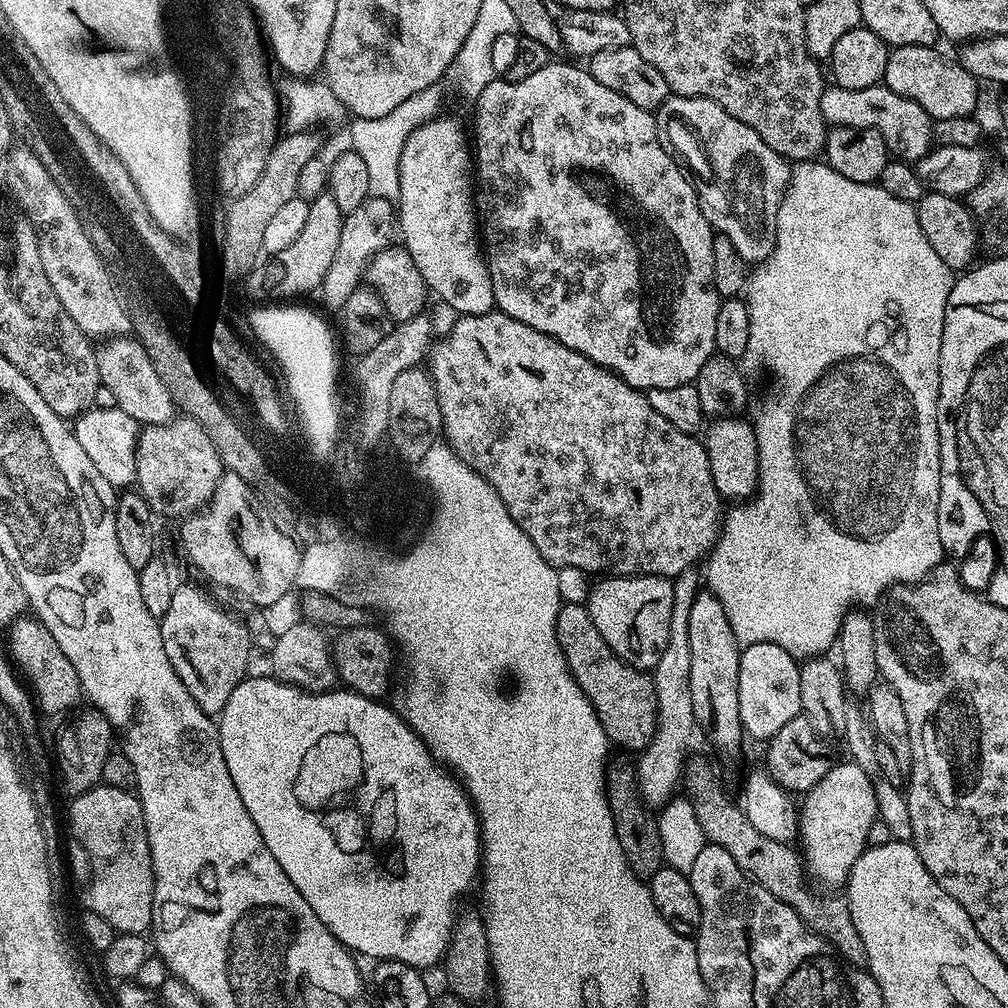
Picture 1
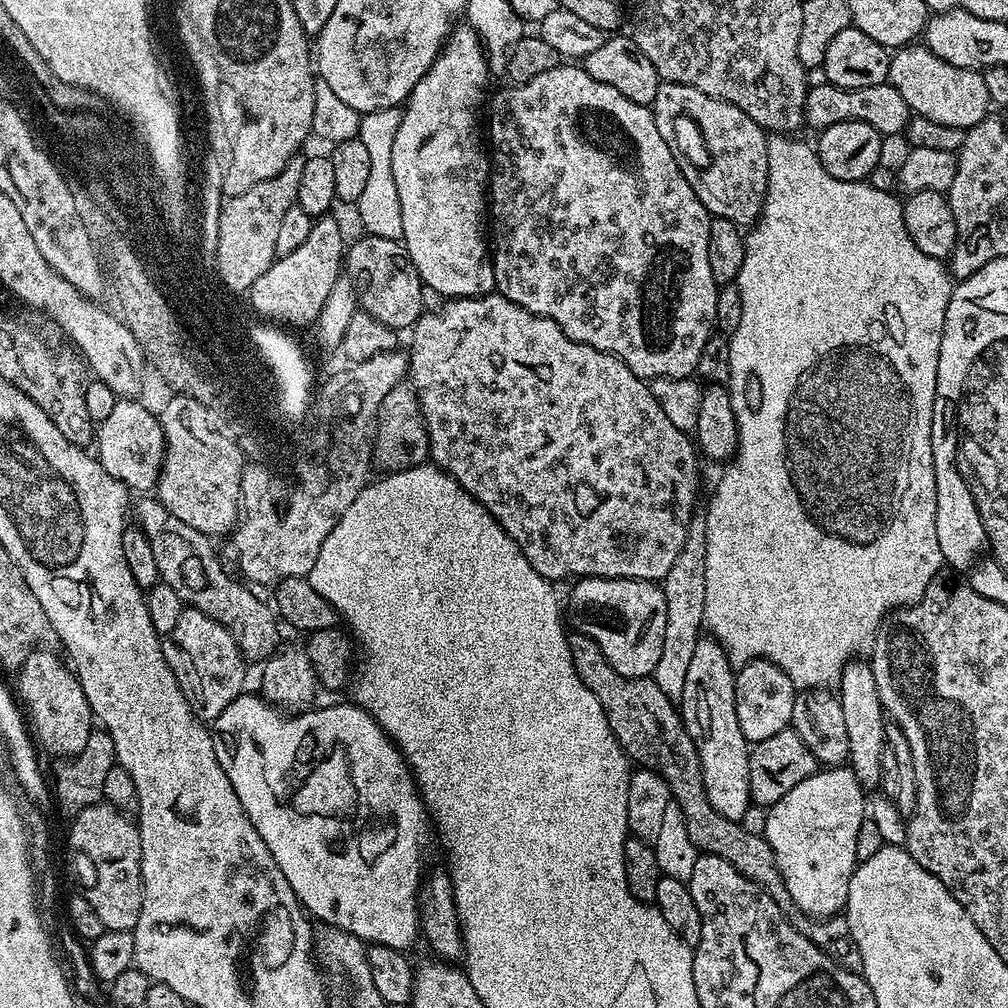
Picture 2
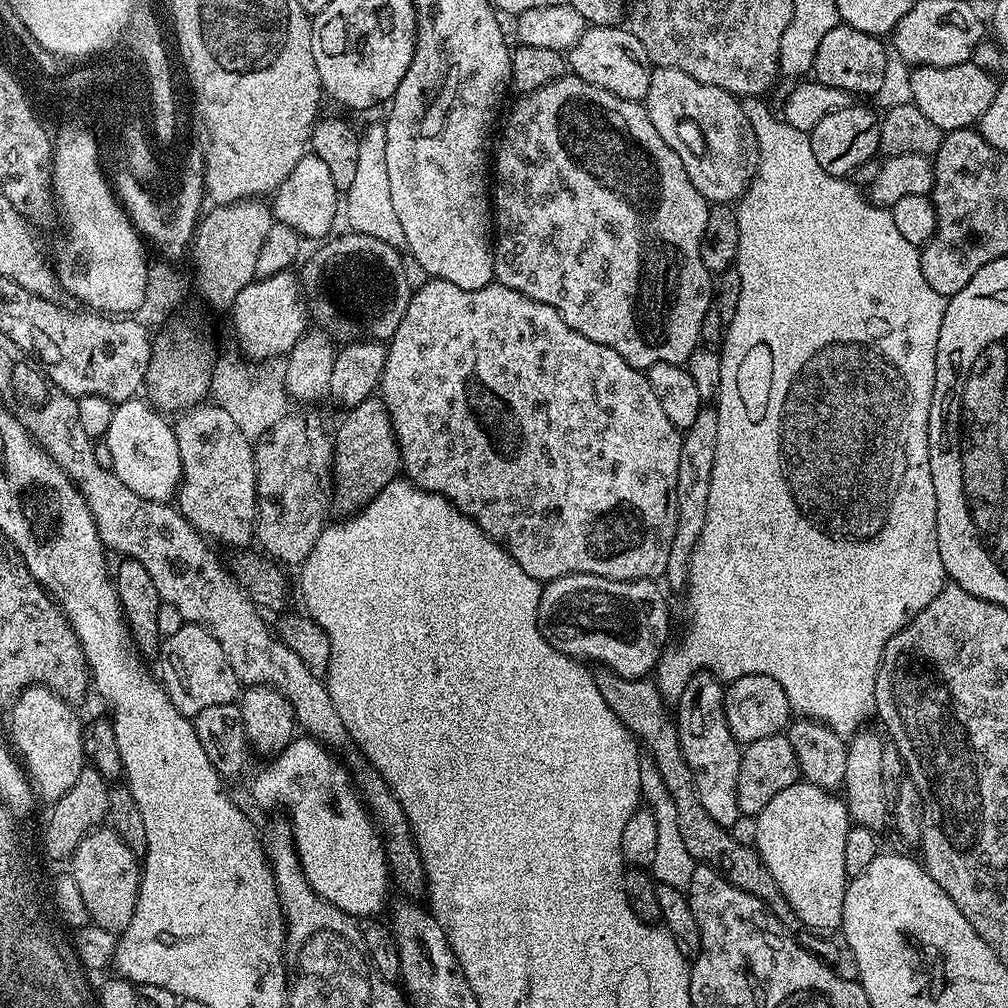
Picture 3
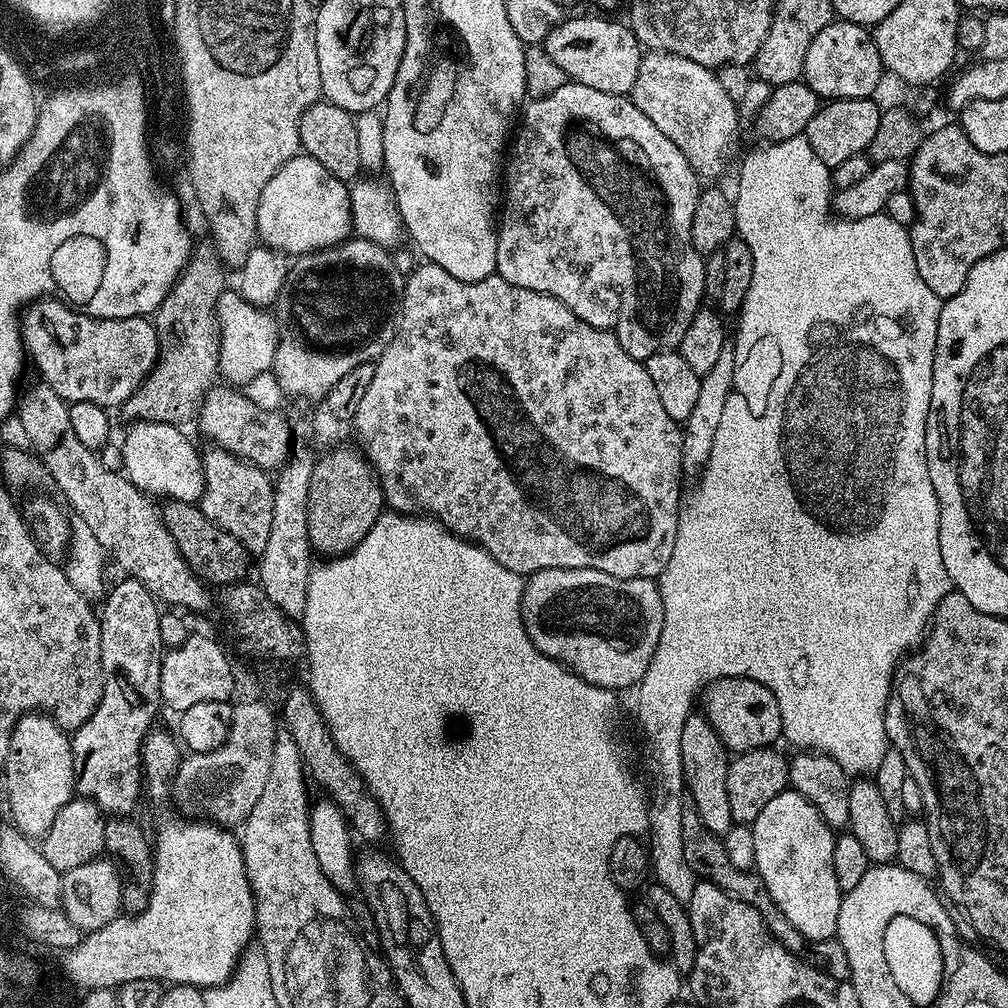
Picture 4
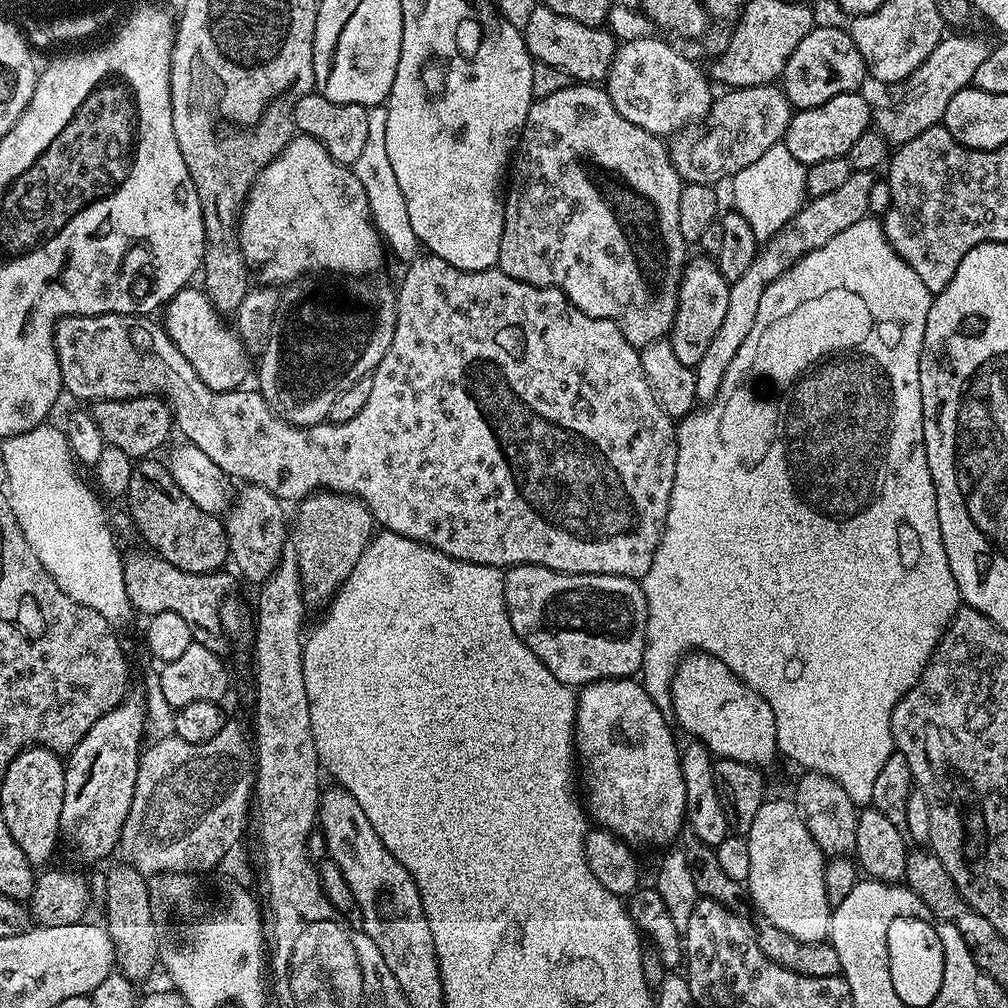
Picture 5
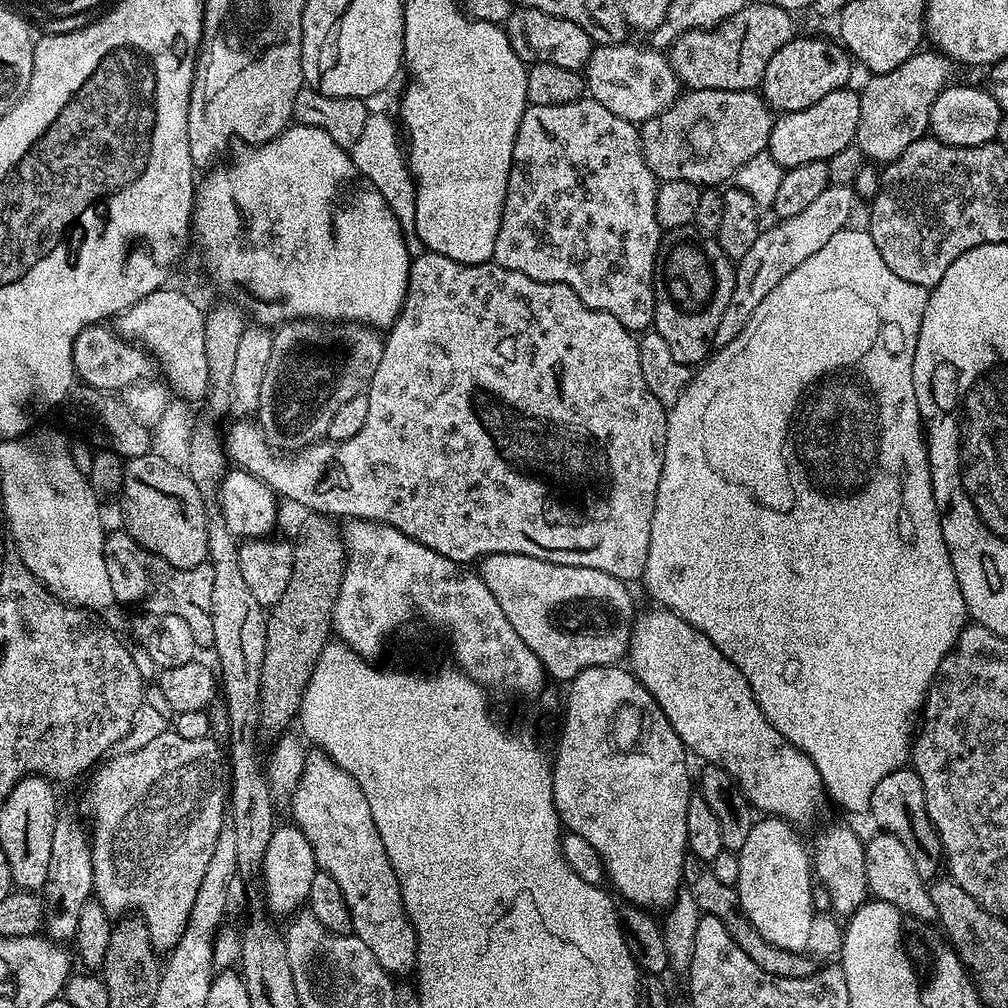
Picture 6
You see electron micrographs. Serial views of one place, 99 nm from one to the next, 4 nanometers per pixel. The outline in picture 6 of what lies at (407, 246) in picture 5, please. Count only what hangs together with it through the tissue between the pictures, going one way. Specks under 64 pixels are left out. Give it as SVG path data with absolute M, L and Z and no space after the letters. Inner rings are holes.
M369 111L366 126L362 126L362 138L358 138L350 155L360 174L374 182L374 190L378 190L378 194L386 198L386 206L394 210L394 218L398 218L398 226L408 244L409 257L421 256L426 249L422 238L418 238L416 233L416 182L408 171L406 152L402 147L402 136L397 123L394 120L392 122L384 112Z

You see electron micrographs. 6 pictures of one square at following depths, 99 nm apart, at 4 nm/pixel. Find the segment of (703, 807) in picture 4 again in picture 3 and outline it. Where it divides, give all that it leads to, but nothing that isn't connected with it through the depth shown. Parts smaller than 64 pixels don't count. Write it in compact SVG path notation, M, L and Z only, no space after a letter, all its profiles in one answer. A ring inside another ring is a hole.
M697 672L690 678L686 690L674 708L676 729L680 735L680 749L694 774L694 786L706 814L718 826L731 830L742 814L738 806L738 766L742 746L730 734L724 709L725 685L710 672Z

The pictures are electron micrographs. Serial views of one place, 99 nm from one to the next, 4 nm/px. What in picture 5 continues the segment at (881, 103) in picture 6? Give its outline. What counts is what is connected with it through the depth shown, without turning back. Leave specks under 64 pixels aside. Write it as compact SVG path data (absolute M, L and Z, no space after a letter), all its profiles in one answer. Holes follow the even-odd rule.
M948 34L934 46L930 58L904 79L899 89L900 97L889 104L877 107L874 112L874 128L880 133L883 140L889 145L899 146L910 142L910 138L918 138L922 130L930 130L935 124L943 121L946 114L946 105L950 98L958 94L958 90L972 84L974 74L978 74L978 66L986 62L990 51L987 44L980 36L960 36L964 34Z

